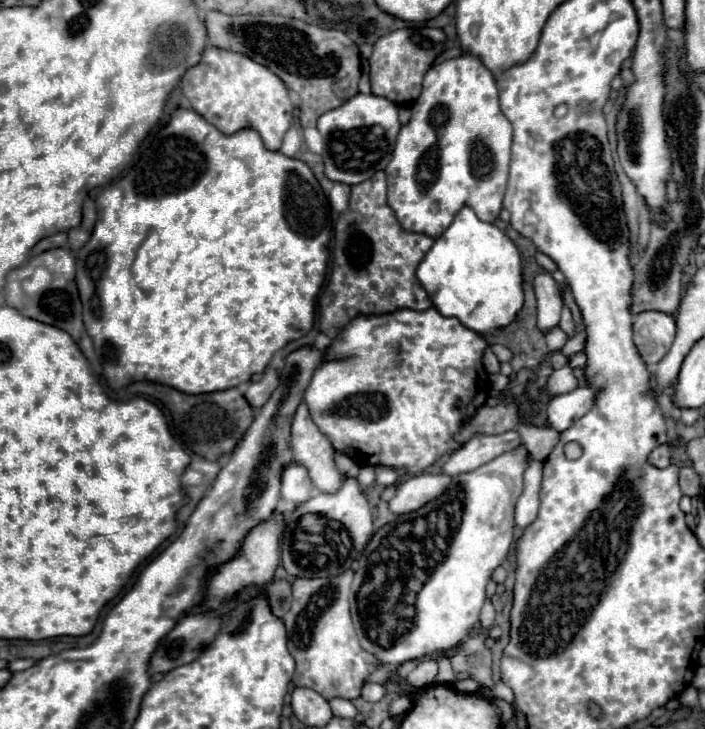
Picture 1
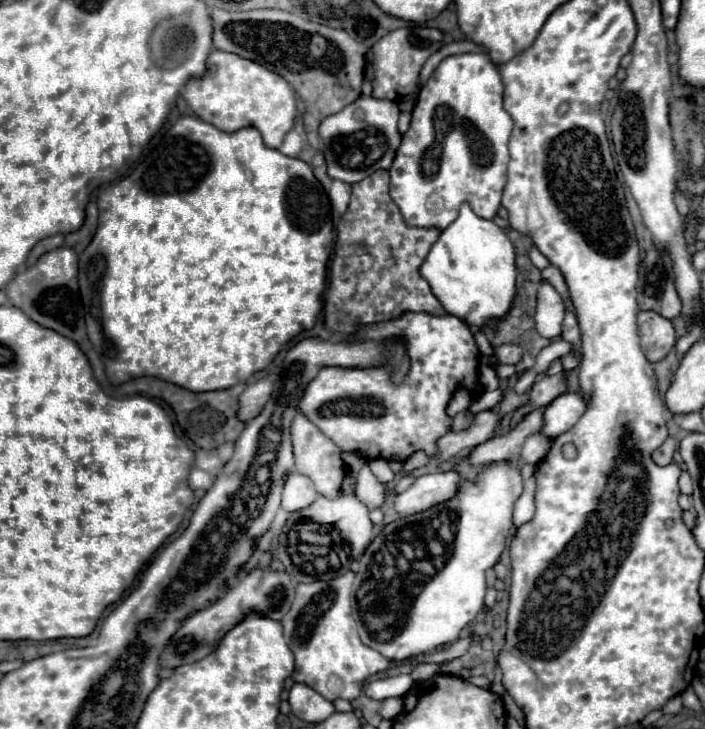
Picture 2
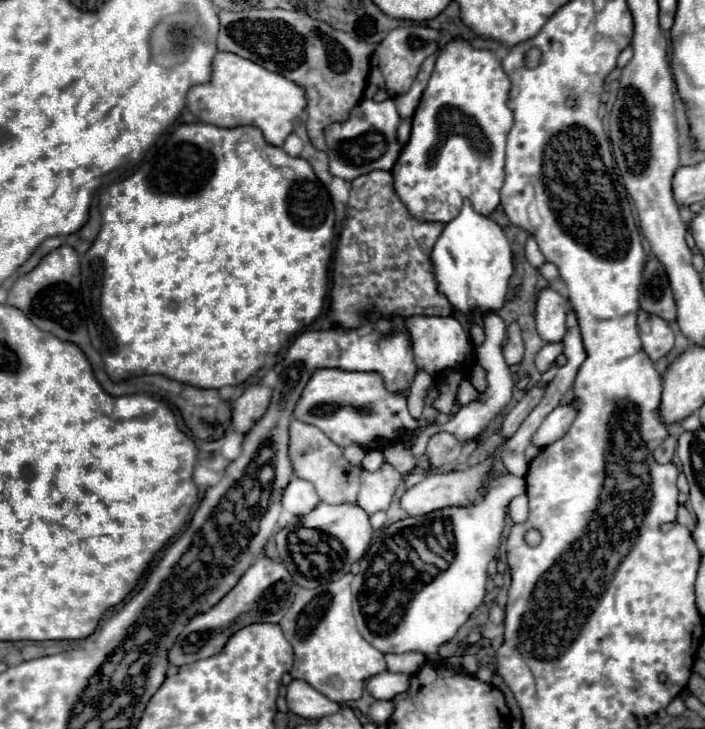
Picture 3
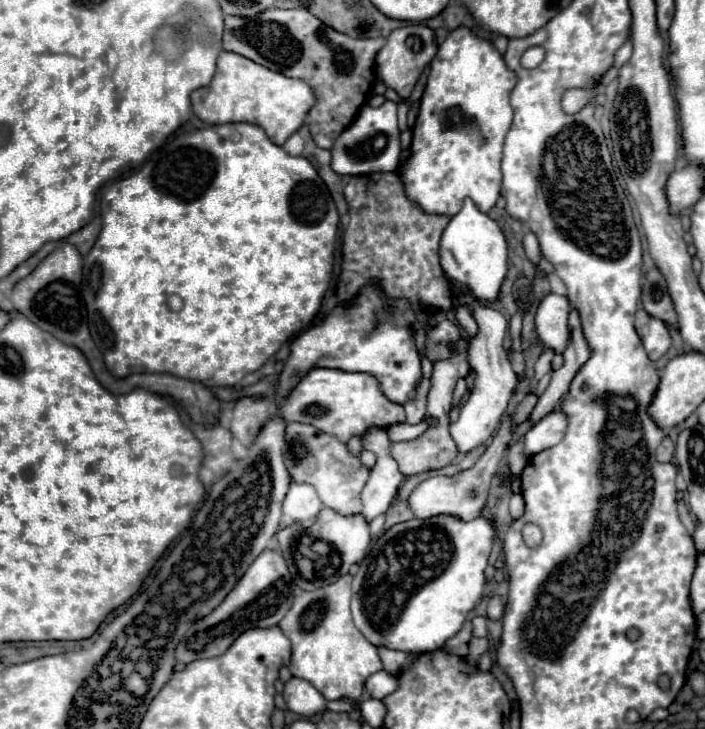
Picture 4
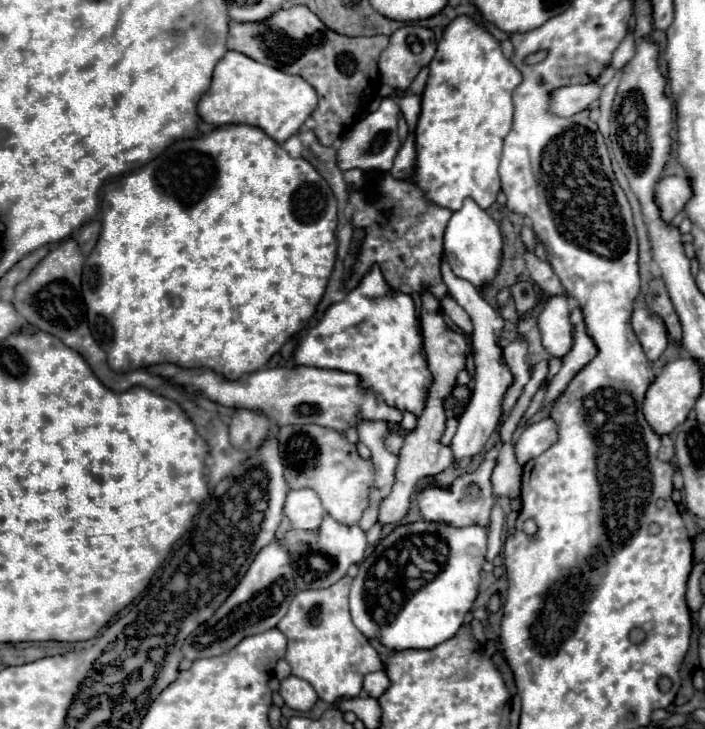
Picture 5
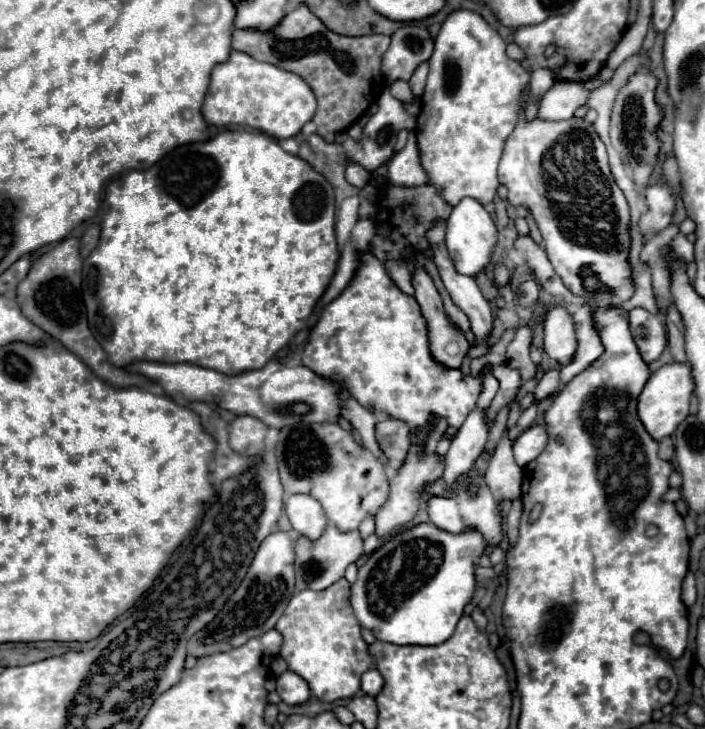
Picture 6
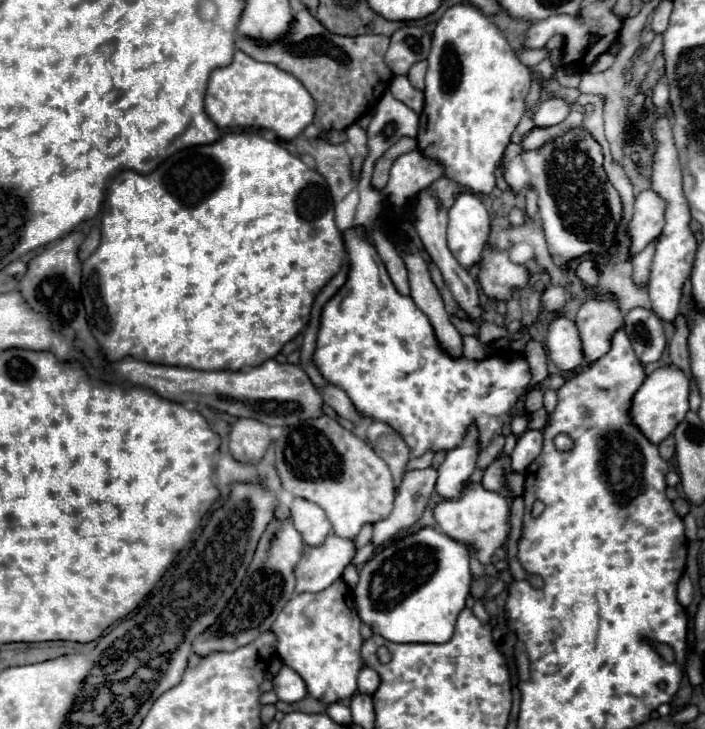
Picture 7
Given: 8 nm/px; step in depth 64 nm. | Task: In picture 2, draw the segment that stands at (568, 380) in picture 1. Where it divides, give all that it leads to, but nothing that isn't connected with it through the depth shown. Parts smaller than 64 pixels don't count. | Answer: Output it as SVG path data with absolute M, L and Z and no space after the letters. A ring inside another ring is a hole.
M558 372L558 374L548 374L544 376L540 382L536 382L532 386L532 394L530 394L530 402L528 406L520 408L516 414L514 414L514 420L510 424L510 428L514 428L530 410L538 408L538 406L546 406L550 404L556 396L564 394L568 390L568 380L566 380L566 372Z

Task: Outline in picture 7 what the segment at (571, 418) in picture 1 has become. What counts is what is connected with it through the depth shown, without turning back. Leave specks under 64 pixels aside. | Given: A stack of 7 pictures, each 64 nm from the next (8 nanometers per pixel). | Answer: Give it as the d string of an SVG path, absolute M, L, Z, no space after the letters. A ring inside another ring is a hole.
M526 430L522 436L518 436L518 444L512 452L512 468L524 474L530 462L534 462L542 452L542 444L544 444L544 436L540 430Z

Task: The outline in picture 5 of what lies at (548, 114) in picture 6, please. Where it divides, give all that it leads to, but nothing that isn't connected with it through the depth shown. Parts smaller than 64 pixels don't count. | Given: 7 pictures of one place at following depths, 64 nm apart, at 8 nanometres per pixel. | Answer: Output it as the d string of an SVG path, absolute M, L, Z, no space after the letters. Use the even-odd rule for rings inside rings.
M596 82L592 84L584 84L584 86L566 86L560 88L552 94L552 102L550 102L550 110L558 116L574 116L578 112L582 112L584 108L588 108L594 100L598 100L600 96L600 86Z

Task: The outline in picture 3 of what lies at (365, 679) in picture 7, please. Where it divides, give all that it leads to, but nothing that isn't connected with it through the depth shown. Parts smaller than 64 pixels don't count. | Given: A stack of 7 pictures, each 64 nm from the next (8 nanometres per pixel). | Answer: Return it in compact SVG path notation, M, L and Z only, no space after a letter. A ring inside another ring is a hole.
M380 672L372 676L366 684L366 690L376 700L392 700L400 692L406 692L410 684L408 674L392 674L392 672Z

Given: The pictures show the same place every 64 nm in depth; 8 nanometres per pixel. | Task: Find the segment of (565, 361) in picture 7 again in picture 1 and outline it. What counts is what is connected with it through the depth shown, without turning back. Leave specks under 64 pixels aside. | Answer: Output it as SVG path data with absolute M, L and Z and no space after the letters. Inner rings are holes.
M540 270L534 278L534 294L538 300L538 328L542 332L558 326L560 310L562 310L562 298L556 280Z

